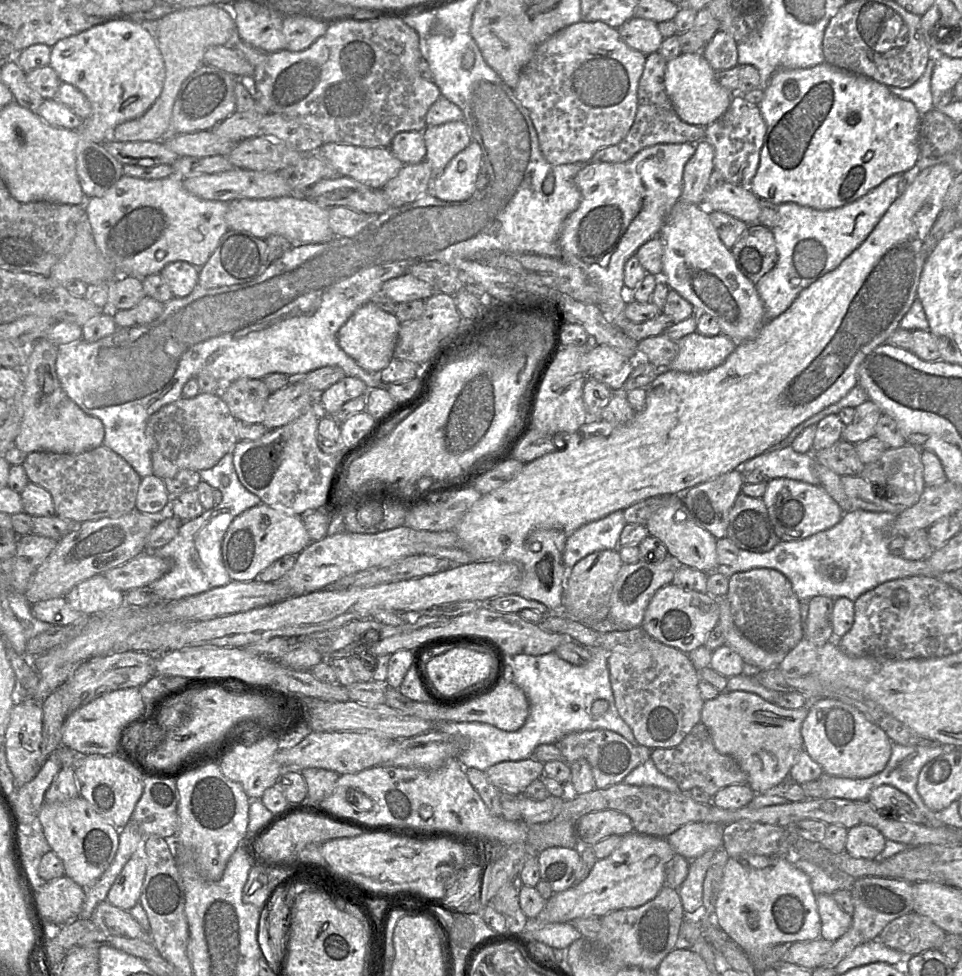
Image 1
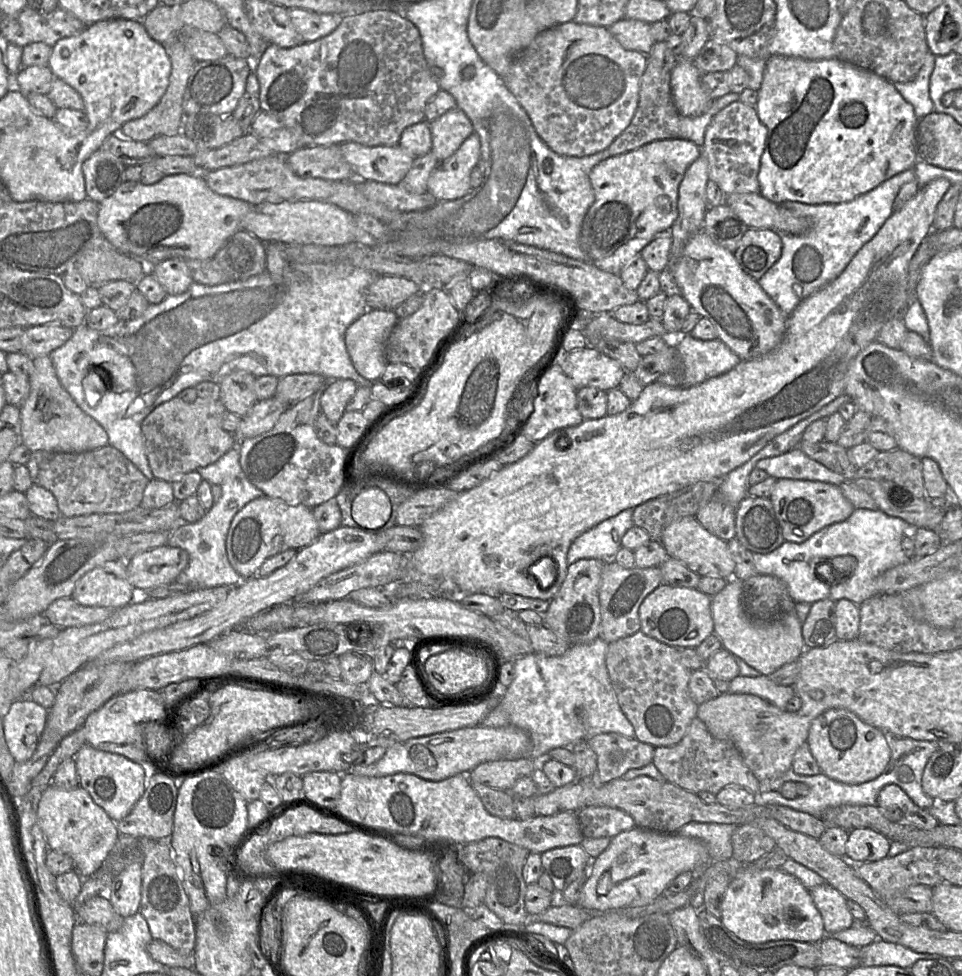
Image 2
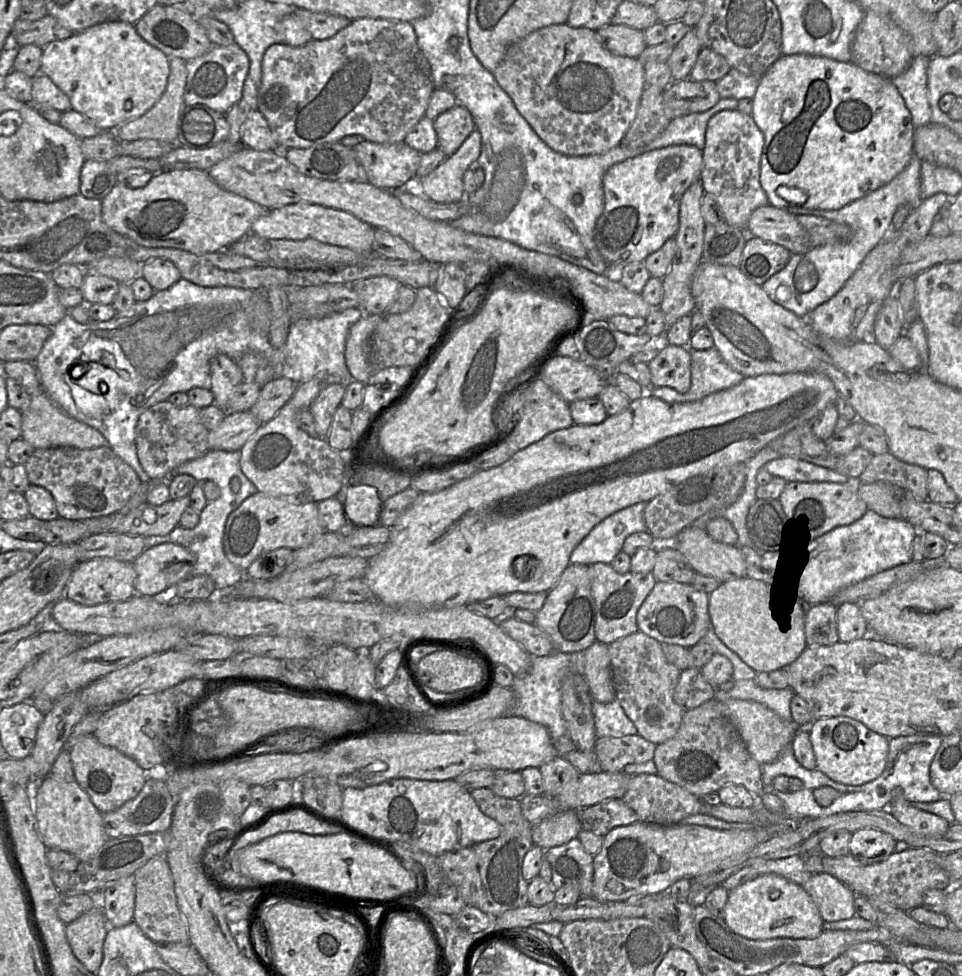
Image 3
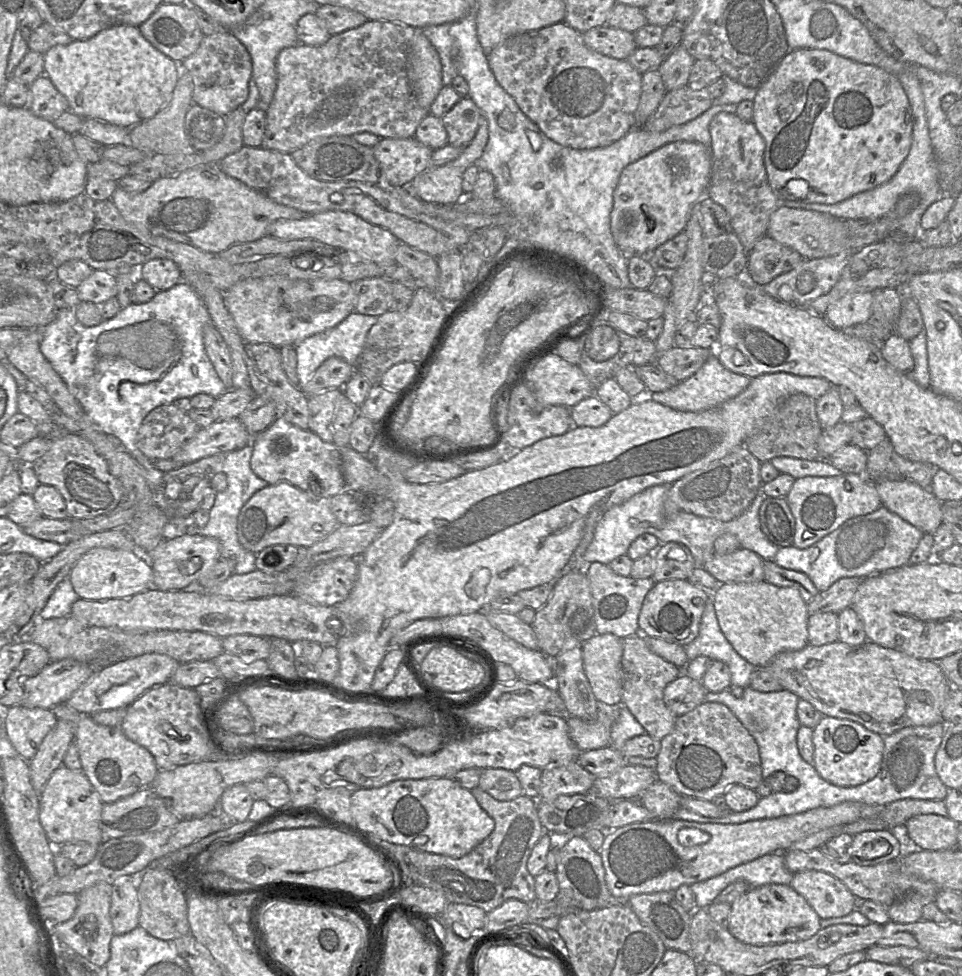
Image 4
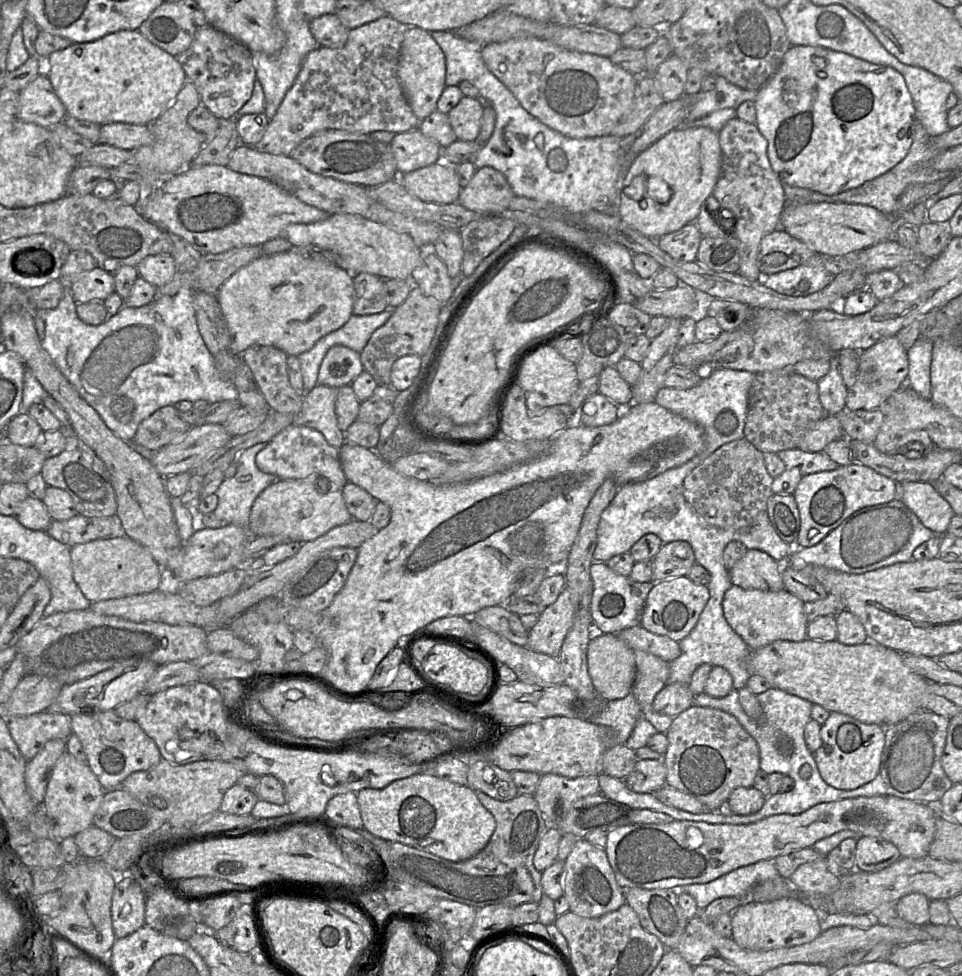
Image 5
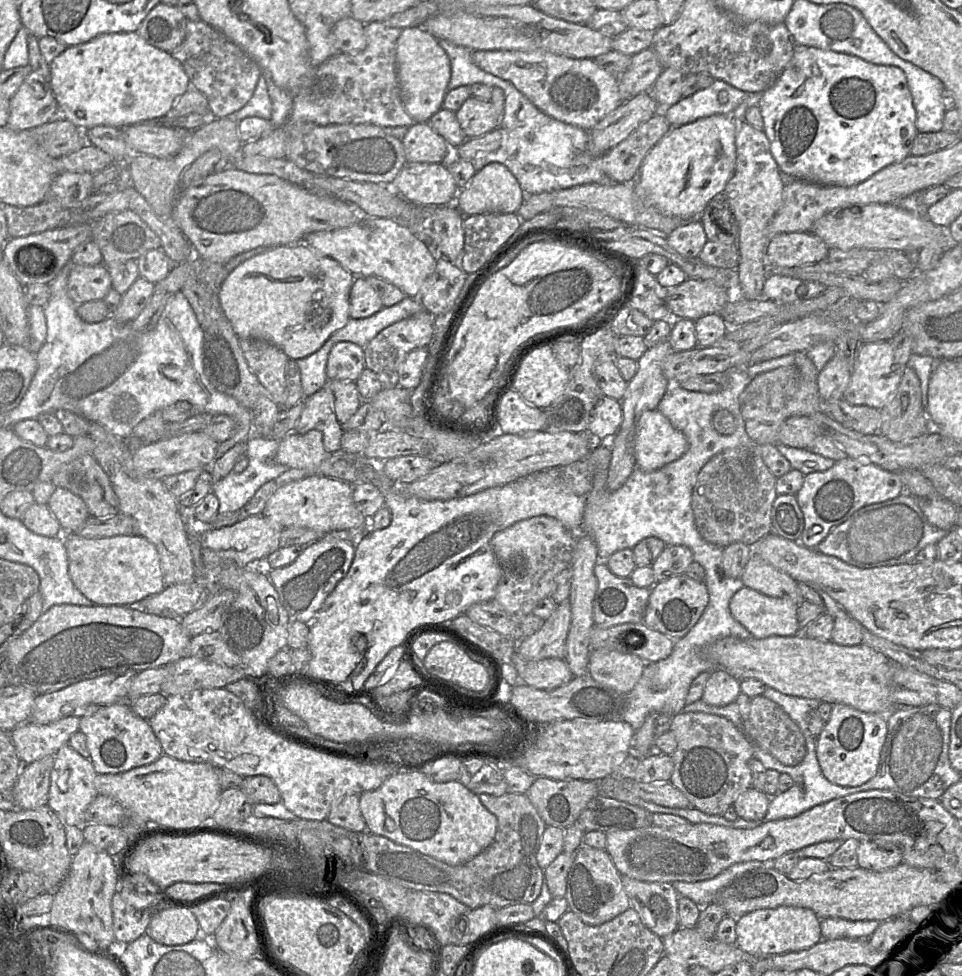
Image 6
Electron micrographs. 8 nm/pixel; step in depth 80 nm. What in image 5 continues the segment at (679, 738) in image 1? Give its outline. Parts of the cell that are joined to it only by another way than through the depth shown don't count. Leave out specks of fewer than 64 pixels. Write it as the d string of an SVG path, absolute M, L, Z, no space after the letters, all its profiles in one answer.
M635 650L636 677L632 686L638 704L641 708L641 717L650 722L658 733L666 733L673 722L674 717L658 713L653 709L653 702L658 693L667 685L670 675L670 663L649 652Z

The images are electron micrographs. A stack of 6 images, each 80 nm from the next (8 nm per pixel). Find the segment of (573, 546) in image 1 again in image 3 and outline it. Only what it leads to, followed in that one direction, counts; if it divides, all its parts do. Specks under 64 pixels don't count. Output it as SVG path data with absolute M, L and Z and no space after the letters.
M639 502L626 507L597 524L573 550L571 564L610 564L622 551L629 535L647 531L643 517L646 503Z

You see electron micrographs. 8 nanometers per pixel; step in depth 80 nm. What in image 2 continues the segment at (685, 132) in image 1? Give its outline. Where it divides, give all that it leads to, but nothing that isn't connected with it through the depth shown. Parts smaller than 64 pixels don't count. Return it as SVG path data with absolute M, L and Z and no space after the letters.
M647 58L647 65L640 80L639 101L629 126L608 147L610 156L635 150L656 140L678 137L680 115L675 107L670 91L670 71Z

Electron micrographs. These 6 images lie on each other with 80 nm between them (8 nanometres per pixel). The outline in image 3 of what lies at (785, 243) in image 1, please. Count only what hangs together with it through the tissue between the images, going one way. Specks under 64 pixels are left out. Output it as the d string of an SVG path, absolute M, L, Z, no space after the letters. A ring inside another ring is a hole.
M914 154L904 170L894 177L889 183L836 210L823 210L790 205L787 210L791 213L824 217L839 224L849 226L852 233L849 240L844 243L817 247L804 254L792 254L788 264L762 285L762 288L769 297L784 308L795 313L797 316L808 317L815 308L834 296L856 271L865 256L883 239L890 229L893 228L898 230L902 227L906 218L898 226L893 226L892 220L897 209L903 205L907 205L909 215L923 201L923 197L921 195L921 164L922 161ZM780 285L786 285L789 287L789 298L783 297L782 300L777 296L776 289Z

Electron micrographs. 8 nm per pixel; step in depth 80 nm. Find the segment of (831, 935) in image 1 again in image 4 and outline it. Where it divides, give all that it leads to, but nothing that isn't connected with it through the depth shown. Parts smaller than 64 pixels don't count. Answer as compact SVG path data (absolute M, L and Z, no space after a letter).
M797 872L790 886L805 898L821 919L843 917L857 909L858 900L853 893L826 872Z

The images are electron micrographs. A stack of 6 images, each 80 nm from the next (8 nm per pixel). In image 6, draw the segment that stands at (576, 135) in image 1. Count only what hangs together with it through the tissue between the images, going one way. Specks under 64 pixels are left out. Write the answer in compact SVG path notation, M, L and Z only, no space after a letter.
M545 50L472 51L473 62L482 70L512 83L539 110L562 121L590 131L623 101L618 76L601 68L594 59L576 59Z

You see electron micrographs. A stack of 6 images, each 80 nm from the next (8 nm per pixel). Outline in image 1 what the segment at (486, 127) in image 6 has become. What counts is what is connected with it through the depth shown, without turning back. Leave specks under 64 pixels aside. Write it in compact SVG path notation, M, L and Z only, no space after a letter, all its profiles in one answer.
M452 121L423 130L426 145L426 161L435 175L471 142L471 134L464 121Z

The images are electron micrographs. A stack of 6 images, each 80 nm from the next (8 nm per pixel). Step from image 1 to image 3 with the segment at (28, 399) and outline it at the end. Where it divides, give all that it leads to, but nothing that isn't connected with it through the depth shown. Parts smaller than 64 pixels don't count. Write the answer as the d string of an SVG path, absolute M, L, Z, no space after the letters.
M44 390L36 396L32 396L29 407L22 410L21 413L21 439L26 440L35 449L52 447L90 449L110 446L108 440L100 431L70 417L50 399Z

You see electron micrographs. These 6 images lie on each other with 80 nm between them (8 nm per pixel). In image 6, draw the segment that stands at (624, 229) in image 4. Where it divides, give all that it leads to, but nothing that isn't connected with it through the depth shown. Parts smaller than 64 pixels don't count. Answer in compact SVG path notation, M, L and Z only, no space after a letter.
M712 115L682 126L672 126L645 156L637 175L632 179L635 192L646 205L658 209L664 214L677 216L684 221L699 219L707 204L720 196L735 172L735 137L738 121L730 115Z

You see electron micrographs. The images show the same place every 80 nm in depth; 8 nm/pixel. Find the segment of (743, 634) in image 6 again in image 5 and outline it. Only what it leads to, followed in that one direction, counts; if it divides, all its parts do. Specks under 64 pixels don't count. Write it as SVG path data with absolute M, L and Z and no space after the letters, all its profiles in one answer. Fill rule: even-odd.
M724 563L720 568L715 565L707 568L711 580L707 585L709 600L703 609L700 617L691 632L679 643L681 655L670 663L670 675L667 684L684 683L689 684L693 672L702 664L721 666L732 676L733 689L740 690L747 685L751 676L749 668L749 657L752 650L745 641L732 629L723 612L723 599L727 590L733 585L730 579L729 570ZM631 691L622 699L608 701L604 710L590 721L607 730L605 746L611 748L626 743L640 717L640 705Z

